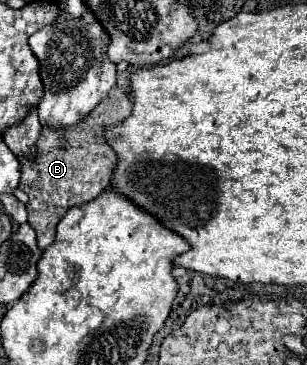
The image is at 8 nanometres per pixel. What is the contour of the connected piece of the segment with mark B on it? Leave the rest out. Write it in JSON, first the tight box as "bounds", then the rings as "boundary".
{"bounds":[20,87,132,249],"boundary":[[[114,87],[94,111],[88,115],[82,123],[72,127],[70,131],[52,131],[42,129],[42,135],[38,139],[38,157],[36,161],[28,161],[26,157],[20,159],[20,189],[30,197],[26,209],[28,209],[28,223],[34,227],[38,235],[38,245],[46,249],[50,243],[54,243],[56,225],[66,215],[66,211],[74,205],[82,205],[86,201],[92,201],[98,193],[108,189],[110,175],[114,173],[114,165],[118,163],[116,151],[112,151],[108,139],[104,139],[104,131],[114,127],[116,123],[122,123],[126,117],[130,117],[132,111],[132,99]]]}

